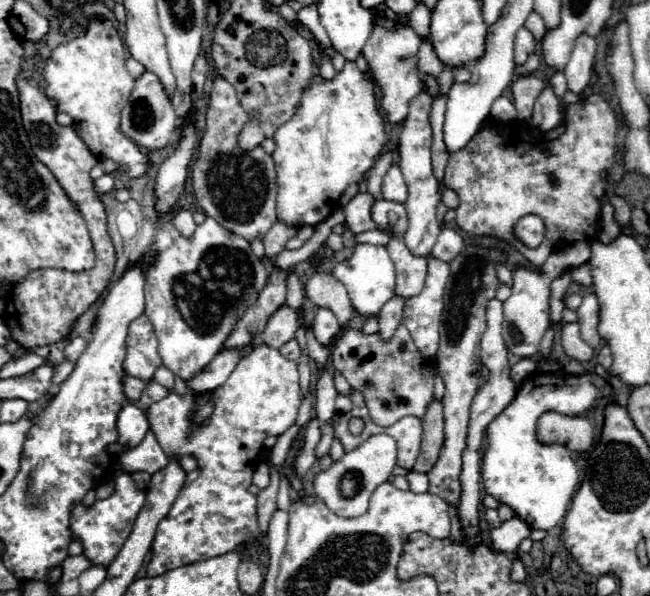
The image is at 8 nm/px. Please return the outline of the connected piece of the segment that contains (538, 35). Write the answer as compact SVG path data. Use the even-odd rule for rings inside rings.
M532 12L532 14L528 16L528 20L526 20L526 24L524 24L524 26L532 32L532 36L534 36L534 40L536 40L536 42L540 42L540 40L544 38L544 34L546 34L544 20L542 20L536 12Z

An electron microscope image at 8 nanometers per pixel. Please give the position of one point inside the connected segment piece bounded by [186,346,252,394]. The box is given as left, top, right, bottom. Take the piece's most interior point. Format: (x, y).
(214, 374)

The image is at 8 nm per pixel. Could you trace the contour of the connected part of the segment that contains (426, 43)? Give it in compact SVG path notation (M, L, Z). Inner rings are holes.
M422 40L420 46L420 72L424 74L440 74L444 68L444 64L440 64L440 60L436 60L436 54L432 52L432 44L430 40Z

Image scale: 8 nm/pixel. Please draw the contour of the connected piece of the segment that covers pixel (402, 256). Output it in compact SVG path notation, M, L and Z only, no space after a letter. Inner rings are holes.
M390 238L386 248L396 266L396 294L402 298L420 294L426 278L426 258L412 256L402 238Z

